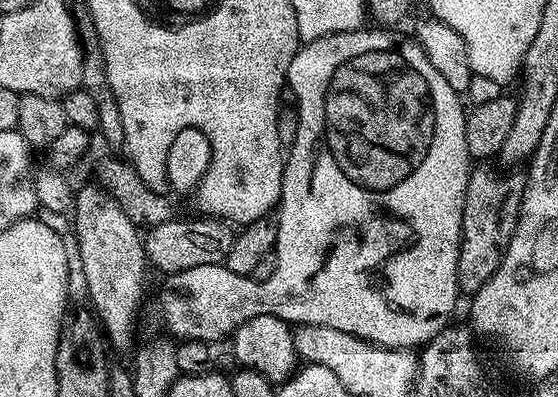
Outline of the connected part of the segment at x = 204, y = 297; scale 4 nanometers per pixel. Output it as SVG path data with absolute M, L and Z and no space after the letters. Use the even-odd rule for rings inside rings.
M361 29L358 31L343 31L342 33L334 33L333 35L323 35L317 39L309 39L297 51L296 56L290 61L288 73L286 76L287 86L292 86L292 95L296 98L296 136L292 139L292 148L287 148L286 158L284 159L284 180L282 181L282 189L280 190L280 201L278 204L278 212L280 216L275 216L276 225L276 250L274 258L276 264L270 273L270 277L266 281L257 283L255 279L247 275L236 275L233 271L227 270L223 263L211 263L210 265L198 265L194 269L186 269L185 271L174 271L167 276L168 279L160 287L160 315L164 318L164 323L168 326L167 334L175 337L180 341L189 339L197 339L200 343L209 345L215 344L215 339L231 336L237 327L241 327L247 319L254 317L262 317L263 315L273 315L284 320L289 325L299 325L301 323L309 323L310 325L330 325L330 329L342 329L342 333L350 333L359 339L365 339L367 343L375 343L377 347L399 347L401 349L420 349L425 343L438 334L442 328L449 326L452 310L456 307L456 295L458 296L458 284L456 281L456 270L458 269L458 253L460 252L460 225L462 219L462 205L464 204L464 194L466 193L466 185L470 174L470 156L466 149L466 125L464 124L464 116L466 114L465 104L462 102L461 96L454 89L450 89L449 83L438 74L438 69L434 69L434 65L430 65L430 61L426 57L424 50L420 48L420 44L415 38L404 35L395 35L397 32L392 29Z

